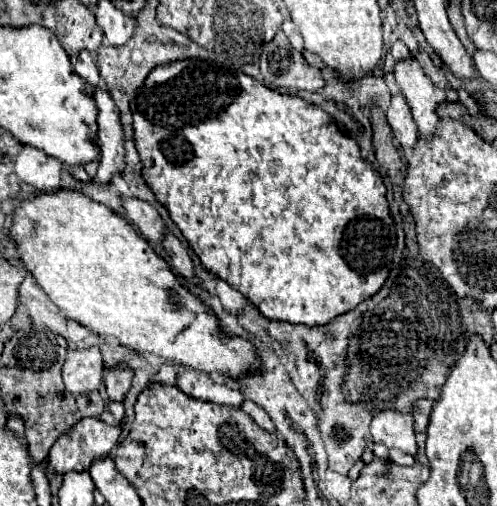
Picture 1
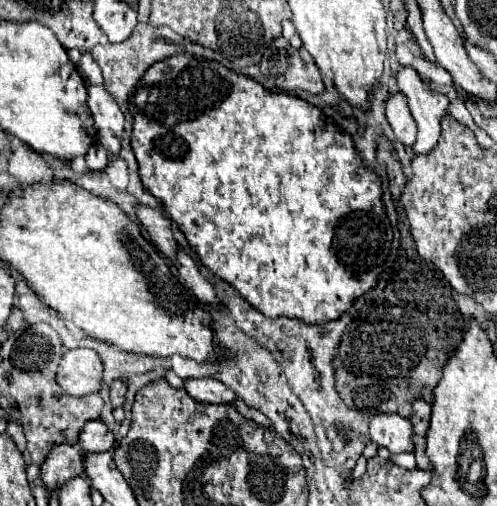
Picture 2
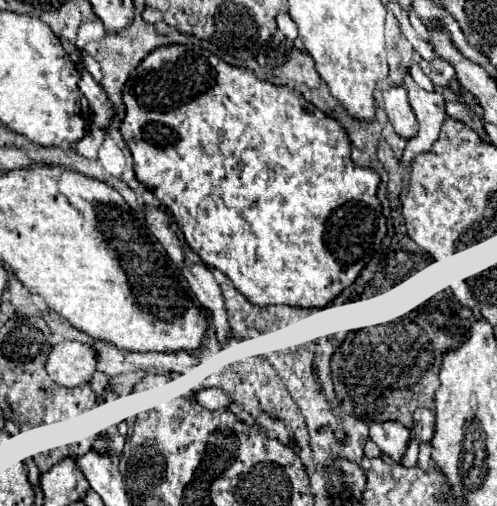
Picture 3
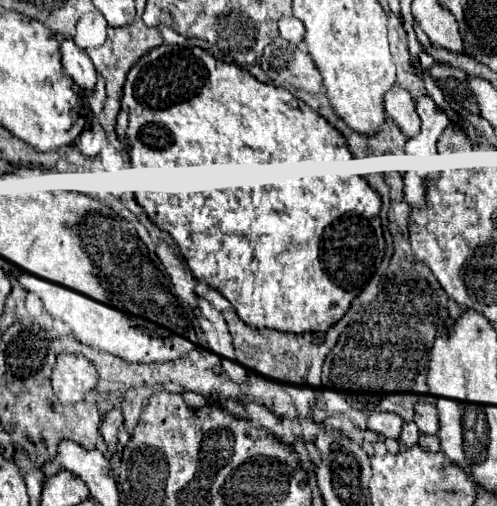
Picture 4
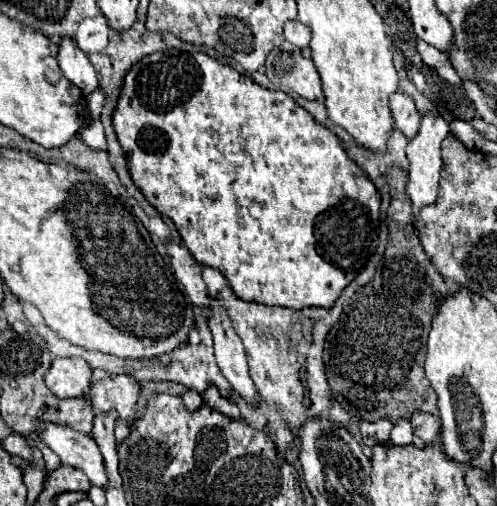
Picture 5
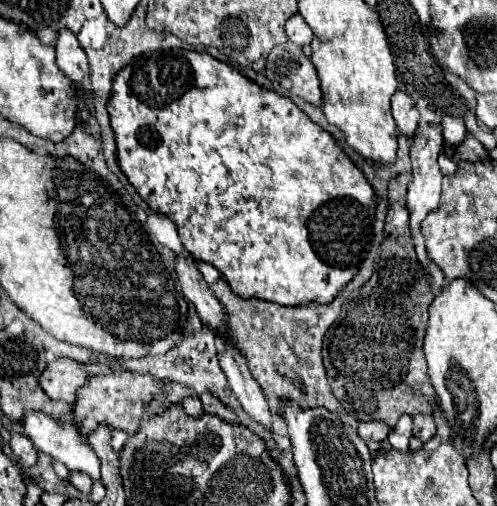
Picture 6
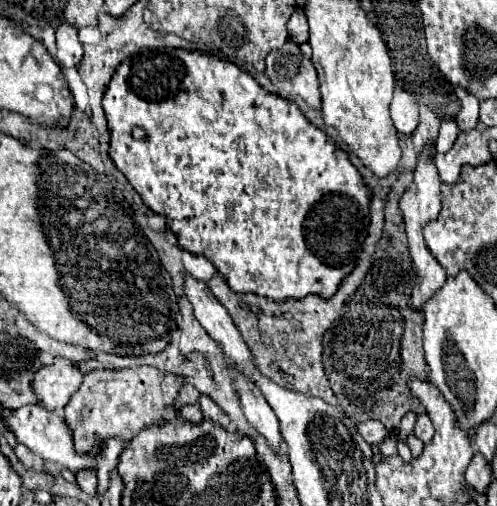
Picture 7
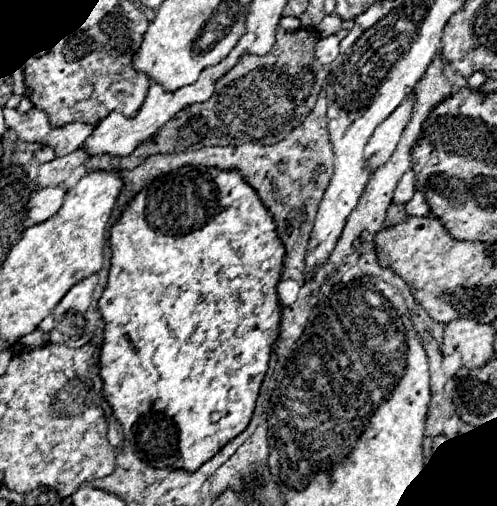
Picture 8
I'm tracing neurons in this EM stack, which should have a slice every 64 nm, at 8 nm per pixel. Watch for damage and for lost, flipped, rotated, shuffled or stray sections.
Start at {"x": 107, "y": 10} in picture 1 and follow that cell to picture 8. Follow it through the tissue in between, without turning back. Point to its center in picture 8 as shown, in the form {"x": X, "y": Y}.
{"x": 95, "y": 505}

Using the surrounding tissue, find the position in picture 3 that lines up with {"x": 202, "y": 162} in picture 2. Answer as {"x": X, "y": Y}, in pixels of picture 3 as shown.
{"x": 197, "y": 152}

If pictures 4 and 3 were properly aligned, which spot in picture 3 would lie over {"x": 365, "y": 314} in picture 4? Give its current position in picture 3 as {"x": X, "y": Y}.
{"x": 361, "y": 287}

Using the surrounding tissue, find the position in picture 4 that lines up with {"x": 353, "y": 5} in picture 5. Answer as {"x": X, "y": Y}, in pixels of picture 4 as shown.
{"x": 352, "y": 0}

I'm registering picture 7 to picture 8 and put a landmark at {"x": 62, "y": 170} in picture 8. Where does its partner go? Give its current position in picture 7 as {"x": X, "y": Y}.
{"x": 422, "y": 146}

